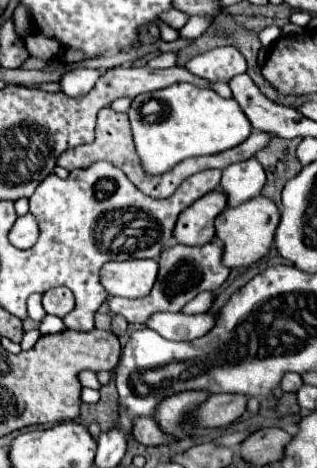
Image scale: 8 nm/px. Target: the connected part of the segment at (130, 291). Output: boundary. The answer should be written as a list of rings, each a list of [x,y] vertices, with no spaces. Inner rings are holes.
[[[127,259],[109,261],[101,269],[101,283],[109,295],[117,297],[145,297],[157,279],[157,261],[153,259]]]

